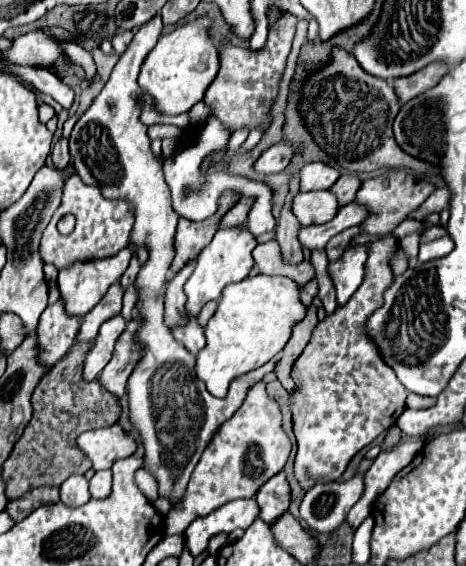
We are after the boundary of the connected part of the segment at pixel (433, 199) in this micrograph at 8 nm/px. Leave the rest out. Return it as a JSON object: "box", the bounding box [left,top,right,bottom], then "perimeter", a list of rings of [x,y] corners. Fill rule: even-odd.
{"box":[406,187,450,221],"perimeter":[[[440,187],[440,189],[436,189],[436,191],[426,199],[426,203],[422,203],[422,207],[418,207],[416,211],[412,211],[406,219],[424,221],[430,213],[440,213],[442,209],[446,209],[446,207],[448,207],[448,199],[450,199],[448,189],[446,189],[446,187]]]}

